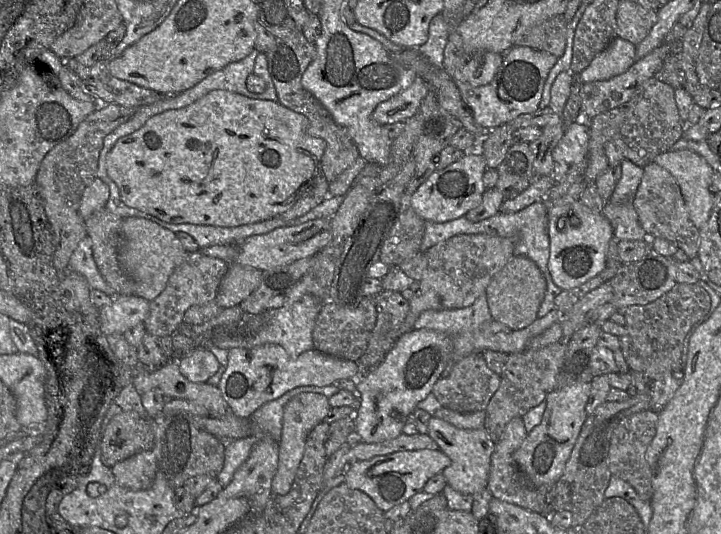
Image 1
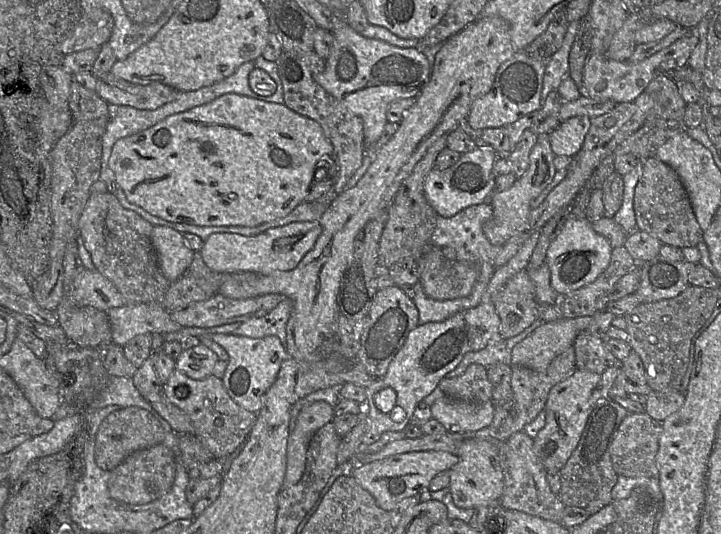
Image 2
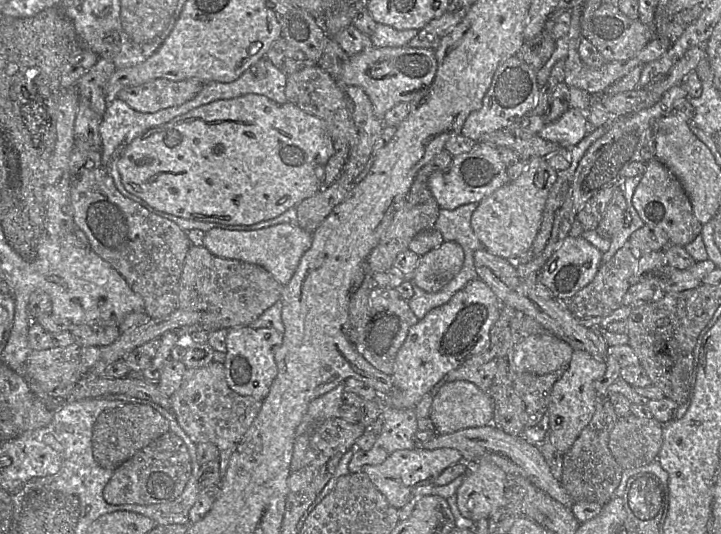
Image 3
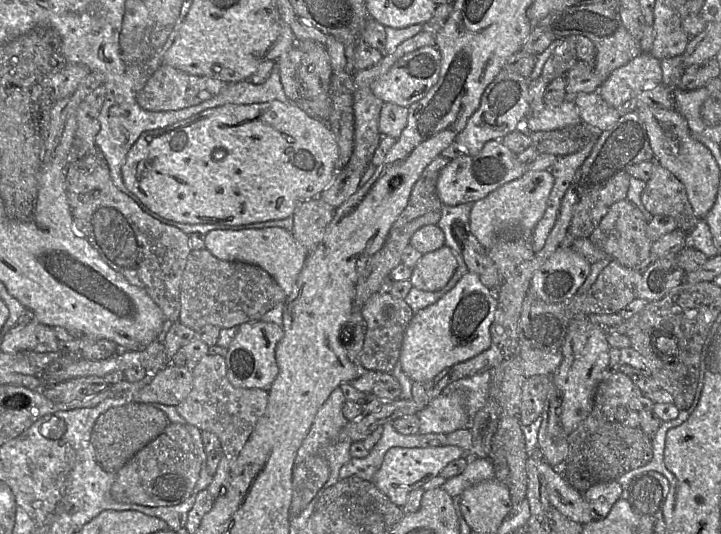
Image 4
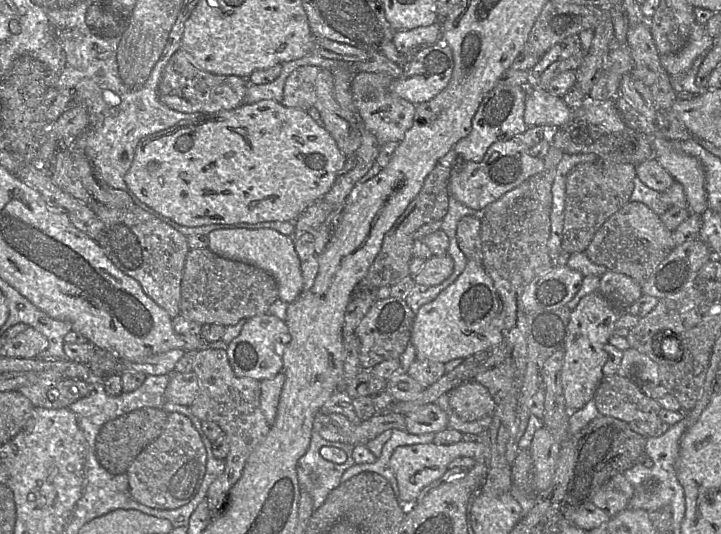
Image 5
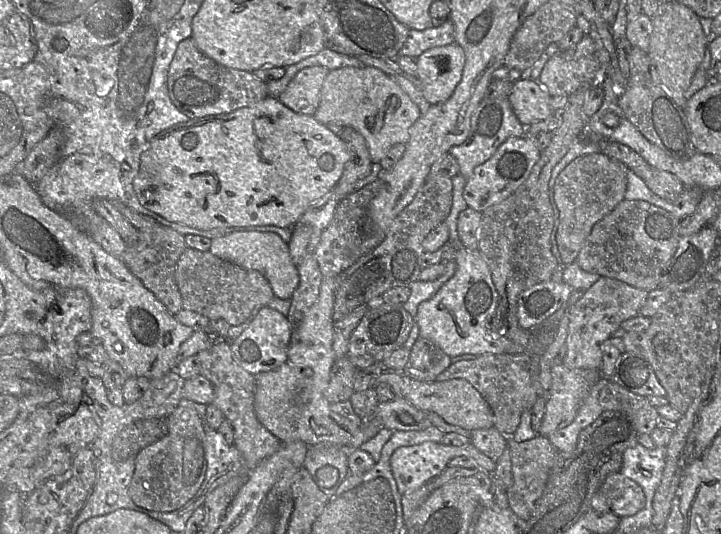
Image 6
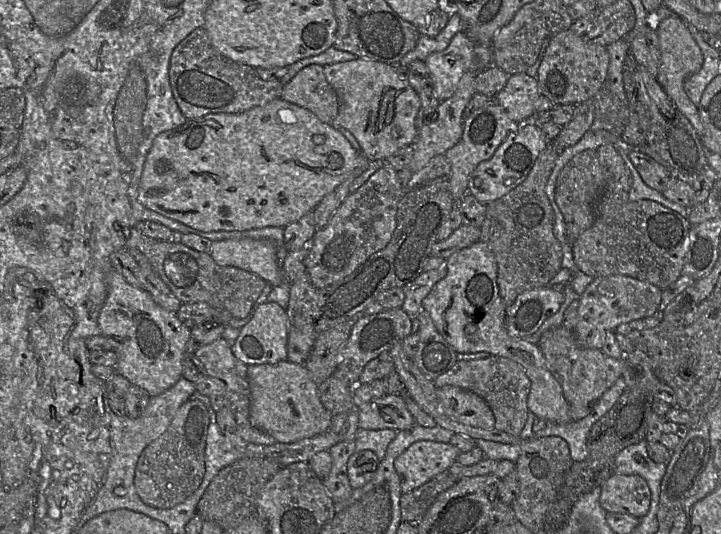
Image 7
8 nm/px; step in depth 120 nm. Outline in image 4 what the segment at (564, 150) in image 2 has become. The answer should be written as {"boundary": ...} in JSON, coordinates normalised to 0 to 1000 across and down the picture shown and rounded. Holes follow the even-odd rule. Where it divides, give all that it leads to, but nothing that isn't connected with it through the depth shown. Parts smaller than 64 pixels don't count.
{"boundary":[[[795,185],[778,195],[757,197],[746,213],[731,219],[731,247],[764,245],[807,230],[802,200]]]}

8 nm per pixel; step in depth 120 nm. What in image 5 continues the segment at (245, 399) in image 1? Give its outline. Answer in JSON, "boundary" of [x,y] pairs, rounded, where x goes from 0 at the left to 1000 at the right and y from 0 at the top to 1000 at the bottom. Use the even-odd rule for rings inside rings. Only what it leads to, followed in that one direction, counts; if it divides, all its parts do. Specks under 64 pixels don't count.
{"boundary":[[[369,586],[343,599],[333,625],[315,650],[319,685],[330,706],[350,708],[356,713],[381,706],[393,693],[391,665],[404,629],[395,601]]]}

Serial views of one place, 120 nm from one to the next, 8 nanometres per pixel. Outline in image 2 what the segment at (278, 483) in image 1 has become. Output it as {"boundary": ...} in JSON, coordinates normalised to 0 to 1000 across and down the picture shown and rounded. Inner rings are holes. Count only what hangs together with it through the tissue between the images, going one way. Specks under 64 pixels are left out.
{"boundary":[[[438,751],[413,775],[398,824],[397,882],[390,916],[401,914],[416,899],[423,878],[429,828],[438,807],[462,790],[462,764],[451,751]]]}

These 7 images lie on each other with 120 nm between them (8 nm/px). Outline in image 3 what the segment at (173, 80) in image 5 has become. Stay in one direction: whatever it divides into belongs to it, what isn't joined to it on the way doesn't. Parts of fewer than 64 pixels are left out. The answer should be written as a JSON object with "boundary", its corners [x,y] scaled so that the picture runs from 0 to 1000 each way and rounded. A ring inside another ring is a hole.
{"boundary":[[[219,146],[191,161],[173,163],[161,184],[189,208],[215,212],[266,187],[282,161],[283,155],[272,148],[239,152]]]}

